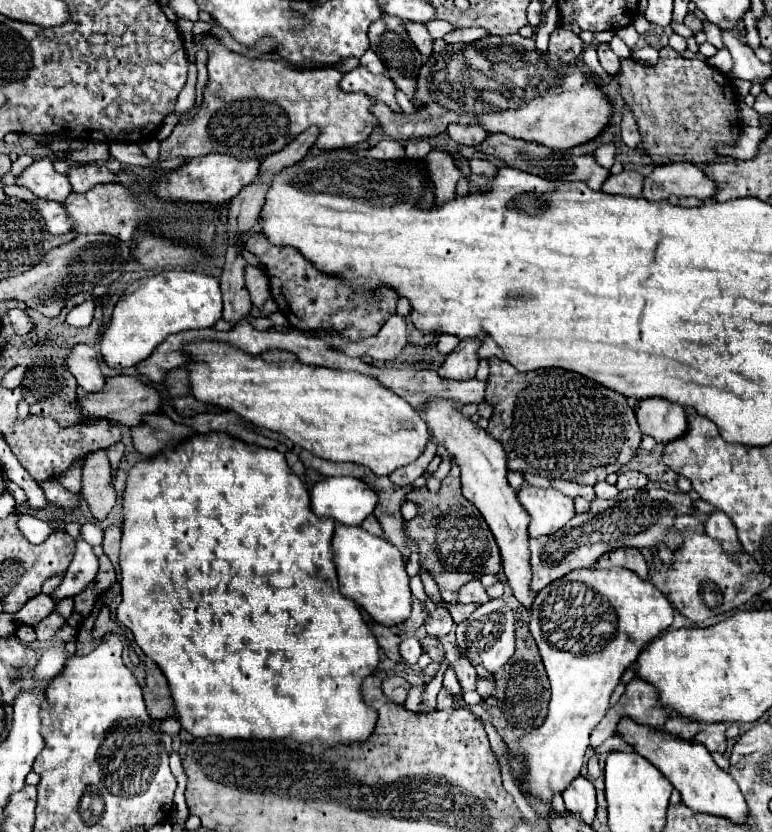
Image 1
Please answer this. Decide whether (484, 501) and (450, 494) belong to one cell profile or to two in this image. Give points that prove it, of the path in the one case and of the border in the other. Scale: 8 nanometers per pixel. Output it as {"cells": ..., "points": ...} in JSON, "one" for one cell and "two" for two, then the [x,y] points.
{"cells":"two","points":[[455,462],[461,470],[462,494],[478,508],[484,520],[488,523],[498,543],[502,567]]}

